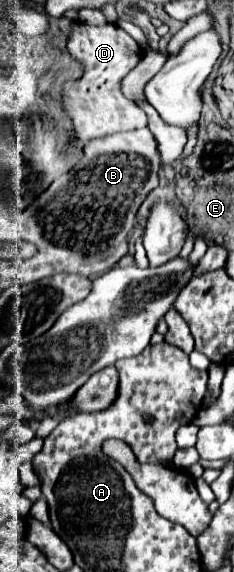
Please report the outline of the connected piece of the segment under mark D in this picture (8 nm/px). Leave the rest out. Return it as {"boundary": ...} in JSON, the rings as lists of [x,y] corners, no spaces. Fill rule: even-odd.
{"boundary":[[[75,22],[73,32],[69,36],[67,48],[75,60],[85,66],[85,74],[81,80],[67,82],[63,88],[63,106],[73,120],[77,138],[81,142],[89,142],[93,138],[111,136],[125,130],[145,128],[147,116],[145,112],[127,100],[121,92],[121,80],[139,64],[141,48],[139,44],[122,28],[113,23],[103,26],[90,26]]]}

